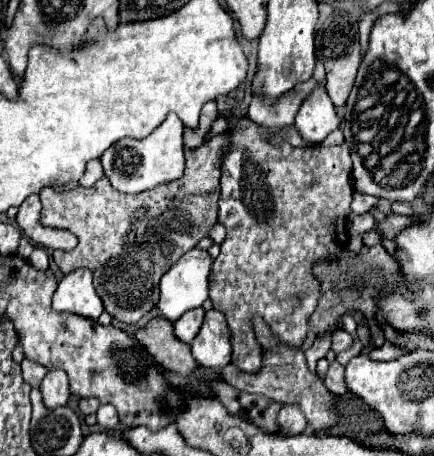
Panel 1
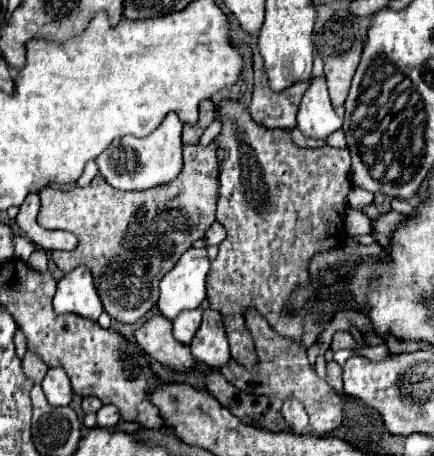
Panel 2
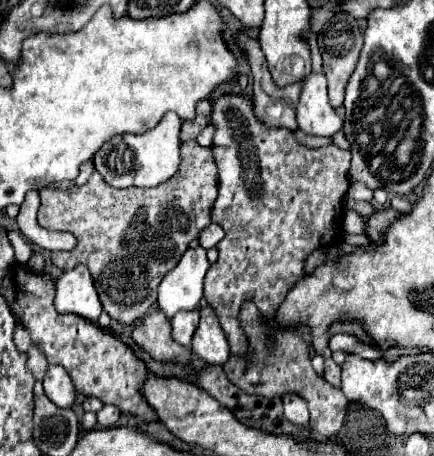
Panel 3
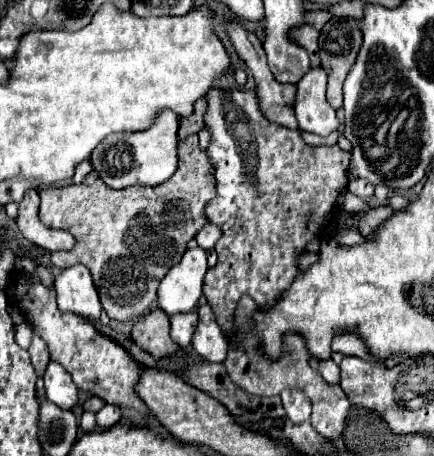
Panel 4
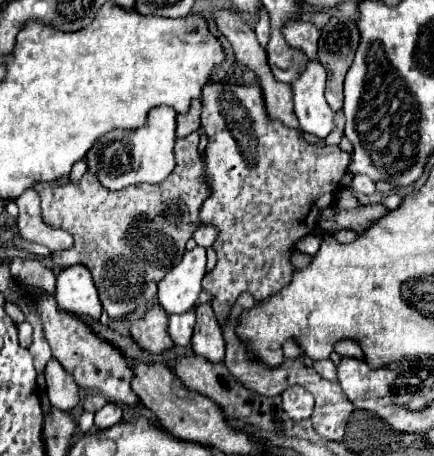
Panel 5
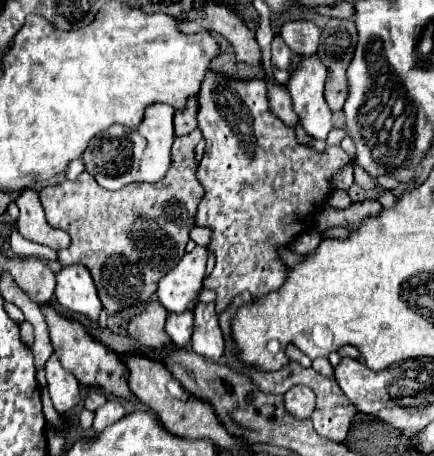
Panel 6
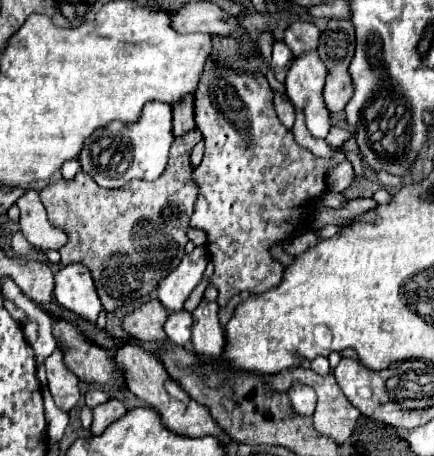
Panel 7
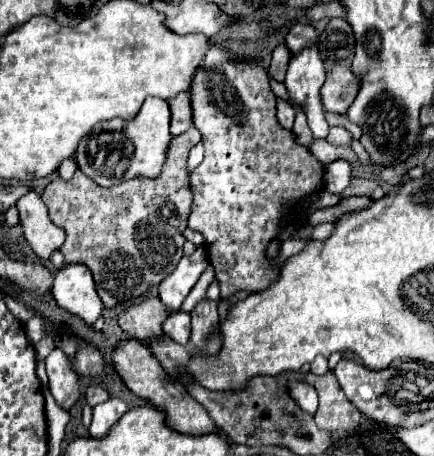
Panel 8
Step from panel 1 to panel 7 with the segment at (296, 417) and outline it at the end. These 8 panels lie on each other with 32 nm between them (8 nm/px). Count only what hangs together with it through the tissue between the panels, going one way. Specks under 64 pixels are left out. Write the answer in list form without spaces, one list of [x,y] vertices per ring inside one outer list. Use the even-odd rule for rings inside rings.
[[[294,384],[288,390],[288,398],[292,404],[292,410],[300,416],[312,416],[316,408],[316,392],[304,384]]]

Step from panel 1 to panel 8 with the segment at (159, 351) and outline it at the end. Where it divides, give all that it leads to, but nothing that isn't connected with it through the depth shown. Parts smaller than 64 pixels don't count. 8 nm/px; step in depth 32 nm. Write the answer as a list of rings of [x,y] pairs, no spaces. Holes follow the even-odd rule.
[[[148,298],[142,304],[120,314],[120,328],[138,340],[150,340],[164,336],[162,324],[168,318],[168,310],[160,302],[160,298]]]

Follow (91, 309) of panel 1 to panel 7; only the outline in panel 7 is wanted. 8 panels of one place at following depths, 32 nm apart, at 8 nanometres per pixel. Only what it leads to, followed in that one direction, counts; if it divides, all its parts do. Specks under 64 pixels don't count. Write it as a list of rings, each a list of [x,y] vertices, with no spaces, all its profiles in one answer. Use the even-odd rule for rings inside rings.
[[[70,264],[56,272],[54,298],[62,308],[66,308],[90,322],[96,322],[96,318],[102,310],[94,280],[92,280],[88,268],[84,268],[82,264]]]

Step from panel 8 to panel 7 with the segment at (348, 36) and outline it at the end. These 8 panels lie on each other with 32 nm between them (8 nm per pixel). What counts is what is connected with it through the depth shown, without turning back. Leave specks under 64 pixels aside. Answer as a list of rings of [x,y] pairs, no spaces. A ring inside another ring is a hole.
[[[330,20],[320,36],[320,58],[328,68],[324,102],[328,110],[342,112],[352,96],[352,82],[348,76],[348,66],[354,56],[356,30],[350,20]]]

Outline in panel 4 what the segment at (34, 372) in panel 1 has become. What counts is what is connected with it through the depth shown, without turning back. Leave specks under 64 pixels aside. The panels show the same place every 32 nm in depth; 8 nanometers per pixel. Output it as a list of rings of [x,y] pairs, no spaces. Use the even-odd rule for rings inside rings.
[[[34,336],[32,338],[32,344],[30,344],[30,348],[28,348],[28,352],[30,352],[30,360],[32,360],[32,366],[34,366],[34,370],[36,370],[36,376],[38,378],[42,378],[44,376],[44,370],[46,370],[46,366],[48,366],[48,350],[46,350],[46,344],[38,338],[38,336]]]

